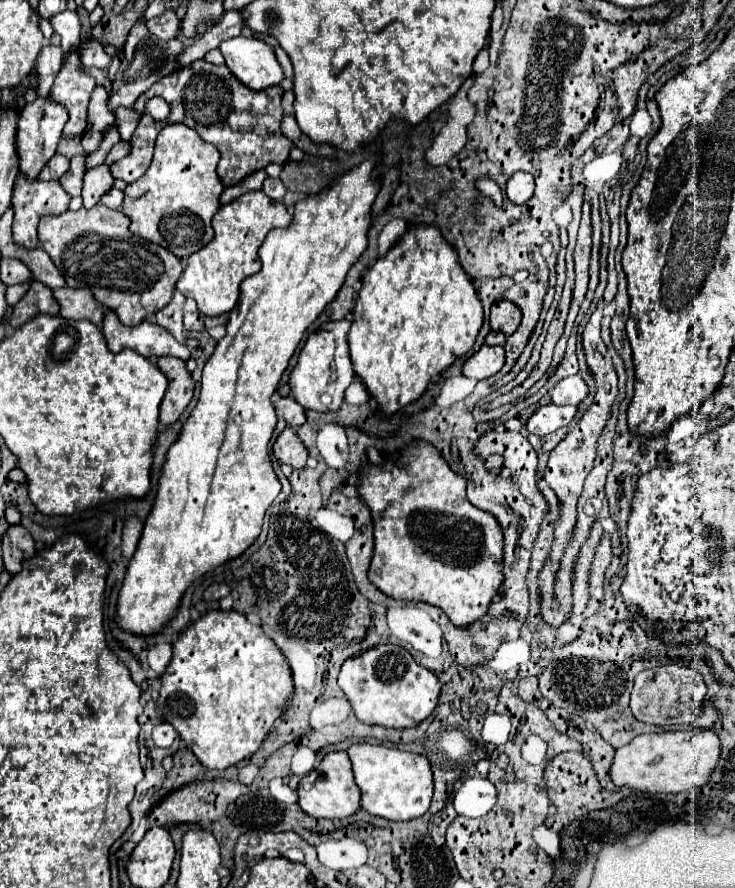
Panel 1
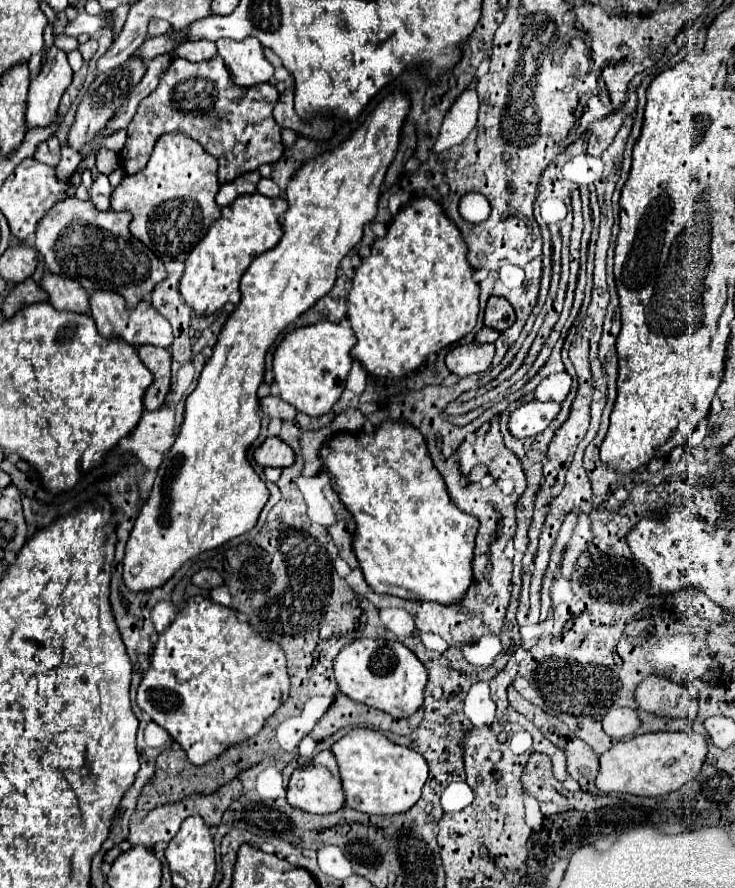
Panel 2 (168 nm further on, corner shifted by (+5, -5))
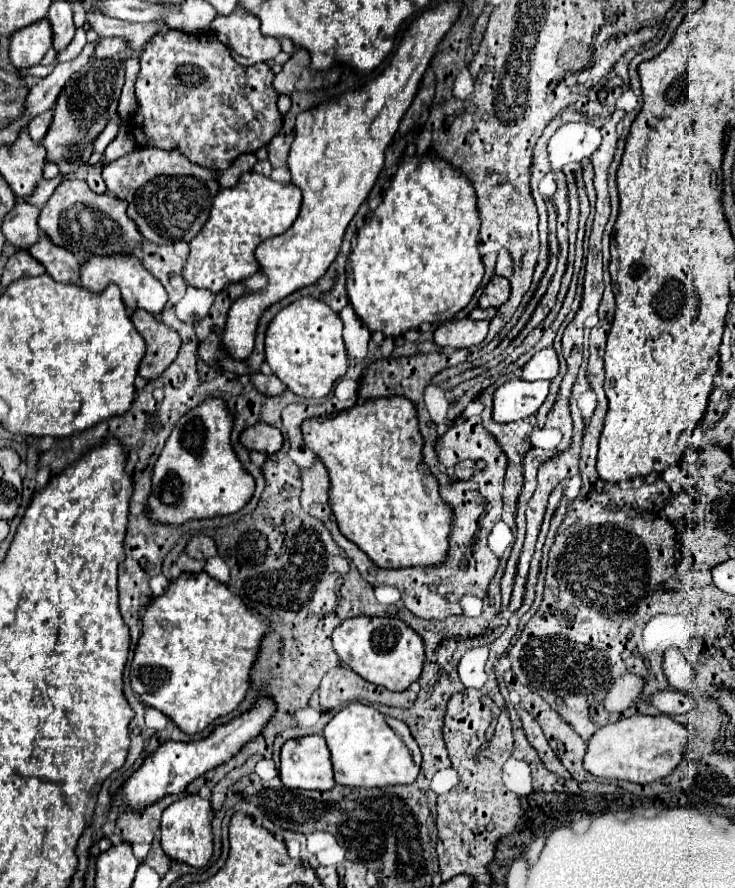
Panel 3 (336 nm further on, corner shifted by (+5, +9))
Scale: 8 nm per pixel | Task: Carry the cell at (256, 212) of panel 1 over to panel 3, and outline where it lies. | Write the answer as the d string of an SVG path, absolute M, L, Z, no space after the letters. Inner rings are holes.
M246 172L234 188L222 188L212 204L210 218L190 242L190 256L182 270L184 280L194 288L208 288L218 294L226 284L242 282L258 272L254 250L266 238L286 232L298 216L302 194L294 184L274 182L256 172Z

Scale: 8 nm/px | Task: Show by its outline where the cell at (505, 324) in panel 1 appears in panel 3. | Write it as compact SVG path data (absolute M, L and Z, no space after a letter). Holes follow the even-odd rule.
M494 276L482 292L480 308L500 308L510 296L510 282L502 276Z

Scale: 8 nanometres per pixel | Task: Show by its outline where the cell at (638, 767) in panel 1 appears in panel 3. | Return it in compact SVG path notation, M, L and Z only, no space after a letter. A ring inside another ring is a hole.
M636 714L600 728L590 738L588 750L584 756L584 768L590 774L600 778L650 784L654 780L660 780L672 774L672 770L682 762L688 746L690 746L688 726L664 714L660 716Z

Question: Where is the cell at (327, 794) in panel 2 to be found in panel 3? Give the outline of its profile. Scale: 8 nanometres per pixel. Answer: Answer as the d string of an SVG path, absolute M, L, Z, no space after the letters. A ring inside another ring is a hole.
M324 736L288 740L280 754L280 780L288 788L332 790L336 782Z

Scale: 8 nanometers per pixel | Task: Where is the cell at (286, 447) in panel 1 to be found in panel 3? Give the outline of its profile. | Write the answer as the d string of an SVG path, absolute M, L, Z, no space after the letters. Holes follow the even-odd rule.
M258 422L258 424L254 424L254 426L250 426L242 432L240 442L248 450L258 450L258 452L264 452L264 454L270 456L270 454L274 454L282 448L284 436L278 428L264 424L264 422Z

